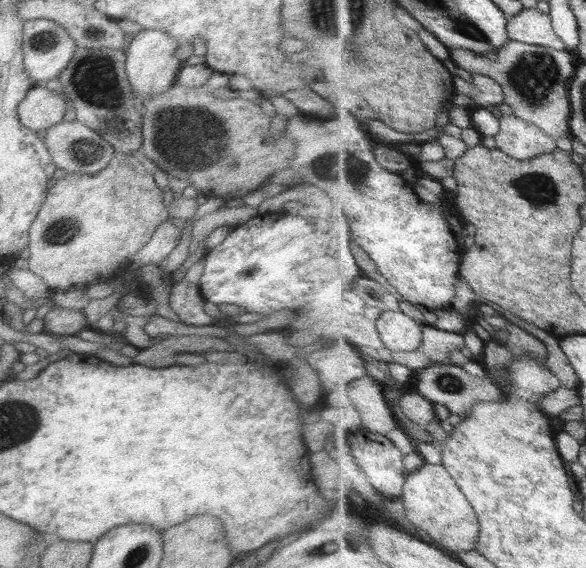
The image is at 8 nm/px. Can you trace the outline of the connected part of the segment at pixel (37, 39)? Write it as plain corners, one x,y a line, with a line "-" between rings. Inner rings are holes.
37,18
24,21
23,62
25,71
29,73
29,77
31,77
34,84
45,86
47,81
58,77
71,61
71,57
73,57
73,53
77,49
76,44
75,40
65,30
65,27
57,24
54,20

